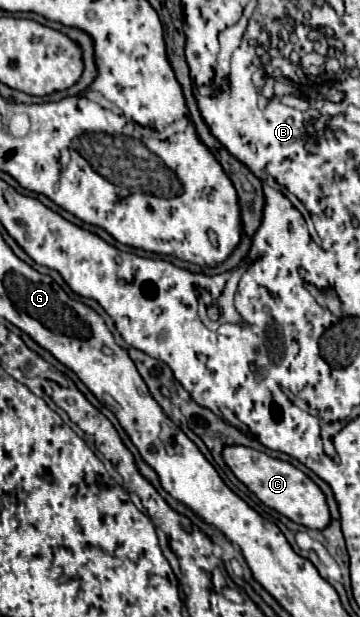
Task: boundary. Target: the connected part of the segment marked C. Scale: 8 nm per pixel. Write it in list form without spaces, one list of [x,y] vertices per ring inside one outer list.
[[[224,446],[222,458],[228,464],[228,468],[234,472],[234,476],[240,482],[244,482],[246,488],[254,492],[260,498],[260,502],[264,502],[268,508],[280,512],[282,516],[306,528],[322,530],[324,526],[328,526],[330,514],[324,494],[302,470],[294,468],[290,462],[282,462],[278,458],[272,458],[264,452],[246,446]]]

